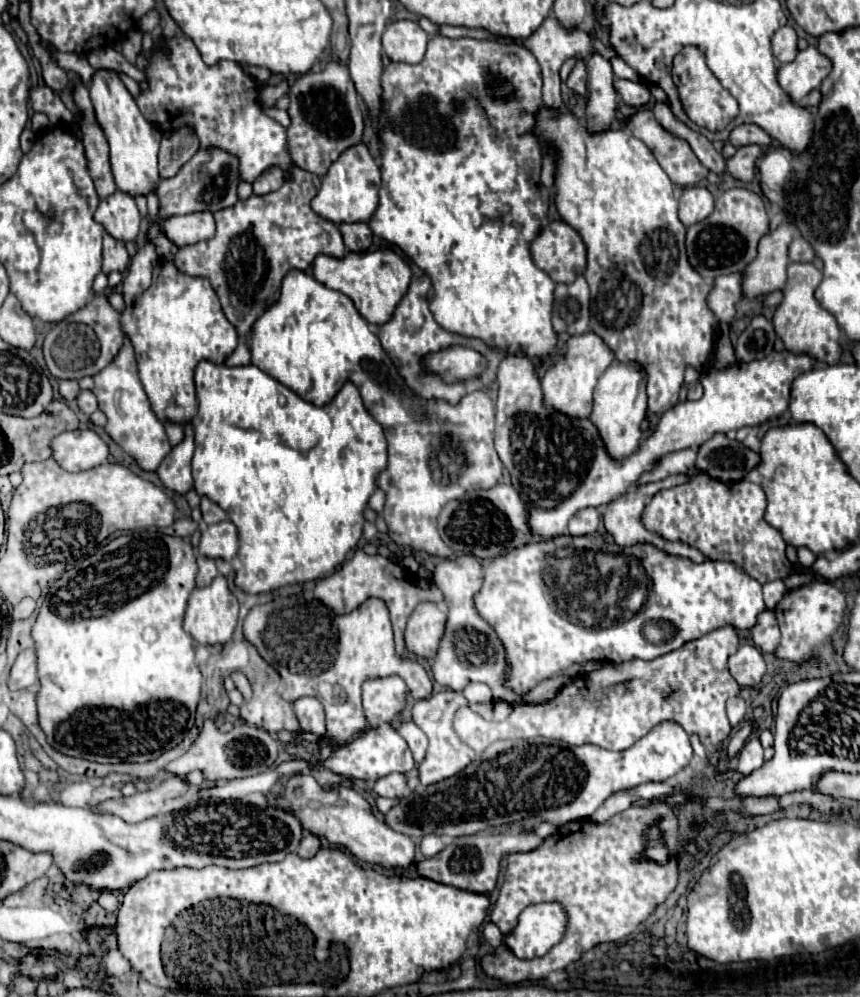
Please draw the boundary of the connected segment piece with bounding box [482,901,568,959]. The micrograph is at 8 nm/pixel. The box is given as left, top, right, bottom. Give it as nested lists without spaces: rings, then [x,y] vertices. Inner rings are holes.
[[[550,901],[550,903],[538,903],[526,907],[518,917],[518,925],[508,935],[502,935],[502,931],[494,923],[486,923],[482,935],[492,947],[500,947],[504,943],[518,959],[534,959],[534,957],[544,957],[554,945],[562,941],[566,933],[566,925],[568,925],[566,909],[558,901]]]

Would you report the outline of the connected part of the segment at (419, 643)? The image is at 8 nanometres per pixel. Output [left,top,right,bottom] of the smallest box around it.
[406,603,448,661]

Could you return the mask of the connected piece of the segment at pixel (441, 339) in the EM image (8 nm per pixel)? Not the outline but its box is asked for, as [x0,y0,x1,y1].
[380,275,502,401]

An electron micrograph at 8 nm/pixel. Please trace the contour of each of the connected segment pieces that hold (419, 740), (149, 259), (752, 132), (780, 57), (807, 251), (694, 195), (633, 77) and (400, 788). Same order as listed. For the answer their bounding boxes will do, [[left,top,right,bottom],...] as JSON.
[[398,721,428,763],[120,243,158,307],[728,123,772,149],[772,25,798,65],[788,237,816,263],[680,187,714,227],[610,57,640,81],[374,773,408,797]]

